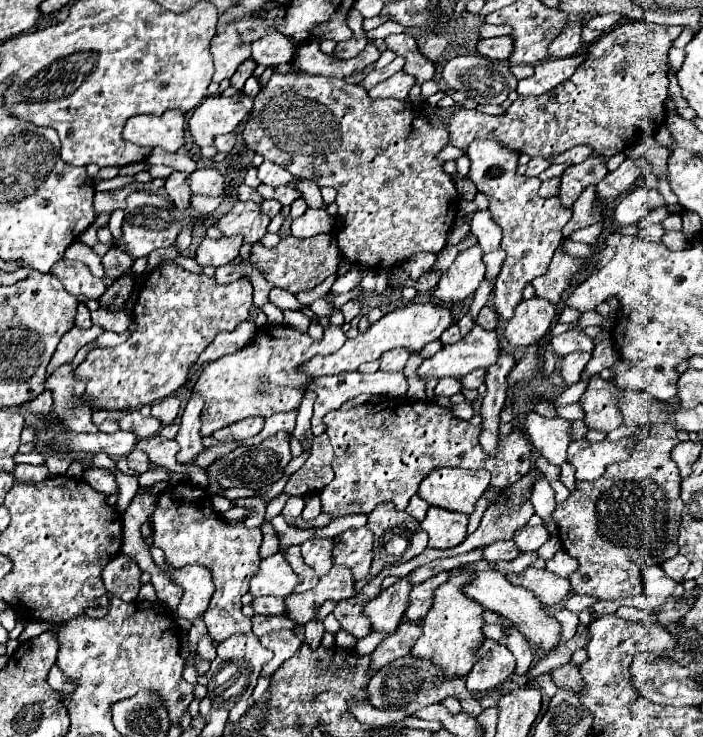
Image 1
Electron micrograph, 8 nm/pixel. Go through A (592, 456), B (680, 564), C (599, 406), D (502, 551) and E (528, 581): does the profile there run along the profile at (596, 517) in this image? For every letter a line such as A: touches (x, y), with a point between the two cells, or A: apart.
A: touches (611, 464)
B: touches (669, 558)
C: touches (617, 406)
D: apart
E: touches (570, 584)

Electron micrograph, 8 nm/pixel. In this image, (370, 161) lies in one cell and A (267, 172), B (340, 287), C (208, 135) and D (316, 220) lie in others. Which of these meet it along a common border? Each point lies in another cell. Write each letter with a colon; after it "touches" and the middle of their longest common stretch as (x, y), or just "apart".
A: touches (282, 167)
B: touches (359, 265)
C: touches (251, 110)
D: touches (334, 224)

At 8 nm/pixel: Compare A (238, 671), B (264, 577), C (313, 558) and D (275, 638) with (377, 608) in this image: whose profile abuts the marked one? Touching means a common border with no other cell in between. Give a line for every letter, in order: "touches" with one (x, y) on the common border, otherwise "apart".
A: apart
B: apart
C: apart
D: apart

